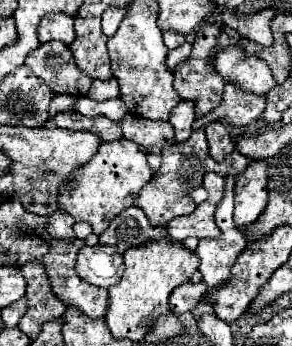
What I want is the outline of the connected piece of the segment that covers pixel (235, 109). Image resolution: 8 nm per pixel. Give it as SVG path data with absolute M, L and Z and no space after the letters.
M231 84L223 90L223 102L207 116L195 120L195 130L205 128L211 122L229 122L233 126L247 126L249 122L261 118L265 110L265 96L249 96L245 92L237 92Z

